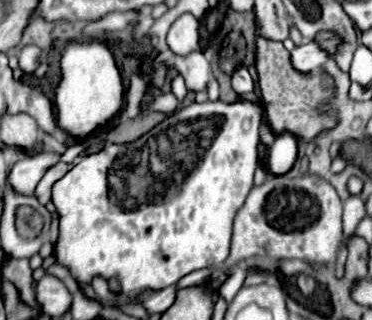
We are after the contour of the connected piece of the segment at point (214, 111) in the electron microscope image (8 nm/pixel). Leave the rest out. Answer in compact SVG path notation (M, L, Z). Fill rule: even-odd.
M221 100L203 104L193 102L191 106L167 116L163 124L137 142L121 146L107 142L101 152L83 156L81 162L53 186L53 202L59 214L59 240L55 244L57 262L67 266L71 276L85 284L89 284L97 274L105 280L117 276L123 288L119 294L121 302L135 302L135 296L141 290L161 290L173 286L181 276L193 270L225 262L229 256L233 218L253 188L253 174L259 160L257 126L261 124L261 118L263 106L247 100L235 104L225 104ZM123 164L127 166L125 172L121 172ZM177 170L181 174L181 184L167 188L165 194L159 194L151 202L155 178L159 178L159 184L165 184L165 178L175 176L177 182Z

